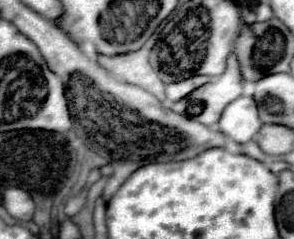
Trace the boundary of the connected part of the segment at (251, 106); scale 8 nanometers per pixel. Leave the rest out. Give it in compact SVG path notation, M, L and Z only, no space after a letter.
M243 81L243 93L227 105L219 119L219 131L223 131L233 141L245 143L246 148L260 148L256 141L257 131L261 129L257 105L255 105L255 83Z

